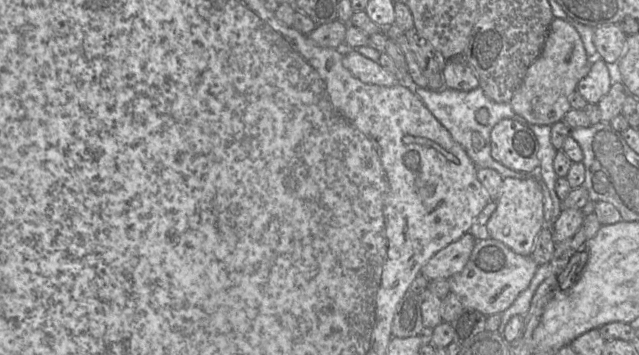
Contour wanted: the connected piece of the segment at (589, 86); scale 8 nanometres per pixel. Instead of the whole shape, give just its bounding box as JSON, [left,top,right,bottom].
[576,58,615,104]

